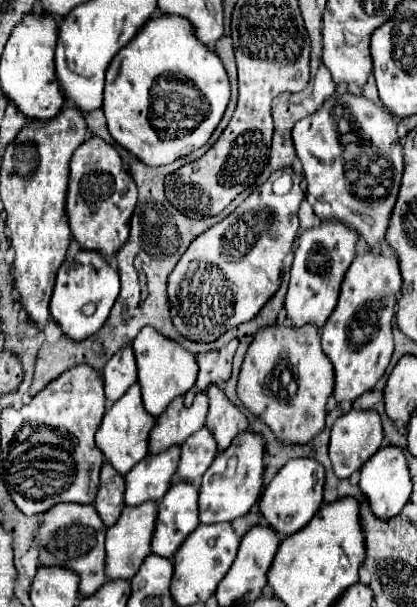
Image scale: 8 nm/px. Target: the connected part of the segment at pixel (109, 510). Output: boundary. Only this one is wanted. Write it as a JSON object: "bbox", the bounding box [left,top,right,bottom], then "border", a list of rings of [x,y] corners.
{"bbox":[94,463,124,527],"border":[[[110,463],[102,465],[100,487],[94,507],[106,527],[112,527],[124,509],[124,477],[116,473]]]}

